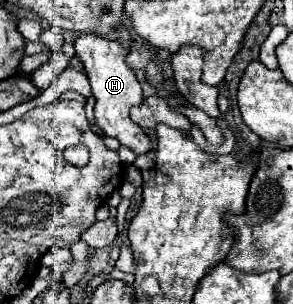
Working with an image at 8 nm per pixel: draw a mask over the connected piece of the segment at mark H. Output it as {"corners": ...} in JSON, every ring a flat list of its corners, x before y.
{"corners":[[124,25,116,27,116,39,104,39,102,35,96,35,96,33,84,33,84,35,78,35,78,39,74,41,76,57,82,59,90,87,92,87,92,95,96,97,96,105,94,105,96,125,106,135,116,137,122,145,130,147,136,155,142,155,152,149,152,141,128,117,130,107,140,105,140,101,142,101,140,83,138,83,134,71,126,65,126,55,130,51,130,45,132,45,132,35]]}

